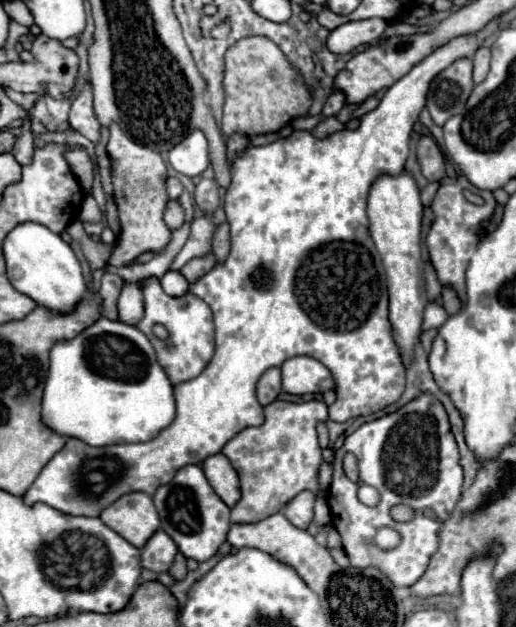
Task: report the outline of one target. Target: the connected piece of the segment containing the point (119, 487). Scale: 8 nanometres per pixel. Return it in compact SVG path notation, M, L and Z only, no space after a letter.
M493 19L485 29L481 29L475 35L469 37L455 37L451 39L447 45L439 47L437 51L433 51L429 57L425 57L421 63L417 63L405 77L401 77L395 85L391 85L385 93L385 97L379 101L379 105L365 113L361 117L361 125L351 131L351 129L343 129L333 133L327 139L315 139L309 131L295 131L289 139L279 139L271 145L263 145L263 147L249 147L245 151L243 157L237 157L233 167L231 167L231 187L227 189L227 197L225 197L225 213L227 213L227 221L231 227L231 253L227 257L225 263L217 263L209 273L205 273L197 283L193 283L189 287L189 291L197 297L201 297L213 311L213 319L215 319L215 355L211 359L211 363L205 367L205 371L191 381L179 383L175 385L175 403L177 403L177 417L175 421L163 429L153 441L147 443L119 443L119 445L105 445L105 447L91 447L79 439L67 439L67 443L63 445L63 449L53 455L53 459L41 469L41 473L37 475L37 479L33 481L33 485L29 487L29 491L25 493L23 501L25 505L33 505L33 503L45 503L65 515L73 515L73 517L99 517L101 511L109 505L113 505L121 495L133 493L133 491L143 491L147 495L153 495L157 491L157 487L169 483L169 479L173 479L173 475L185 467L185 465L199 465L203 463L205 457L215 455L221 451L221 447L233 439L233 435L237 435L239 431L247 429L247 427L257 427L263 423L263 407L259 405L257 397L255 397L255 385L257 379L269 369L269 367L281 367L287 359L295 357L295 355L309 355L317 361L321 361L325 367L329 367L329 371L333 373L335 381L337 381L337 401L333 403L333 407L329 407L329 419L333 421L347 421L349 417L359 417L359 415L371 415L381 411L383 407L395 403L403 389L405 389L405 365L403 365L403 357L399 353L399 347L393 339L393 327L389 323L389 297L387 297L387 283L385 283L385 269L381 263L381 257L377 255L377 249L373 247L373 239L369 235L369 221L365 217L365 205L367 205L367 195L369 195L369 187L371 183L383 175L383 173L391 173L397 175L403 171L405 167L405 159L409 155L409 137L413 131L413 123L417 121L421 109L425 107L425 95L429 91L429 83L431 79L441 73L445 67L449 67L455 59L461 57L473 57L475 51L479 49L481 41L491 35L497 29L497 19Z

